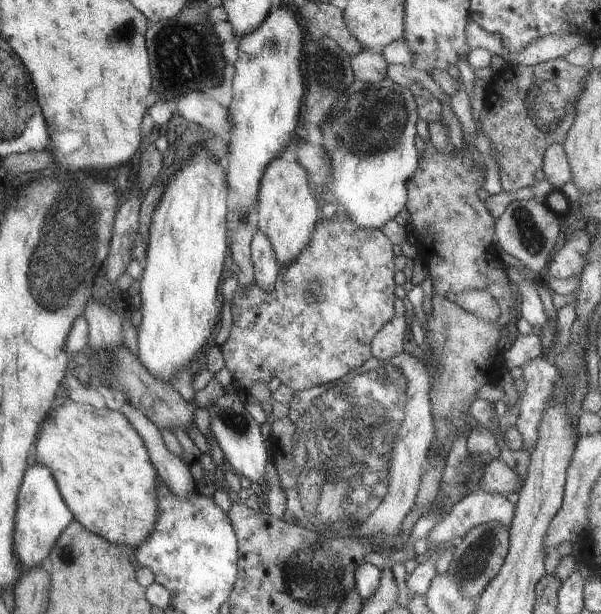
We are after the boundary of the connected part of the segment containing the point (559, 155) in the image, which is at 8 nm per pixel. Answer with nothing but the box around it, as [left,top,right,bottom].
[541,141,572,191]

